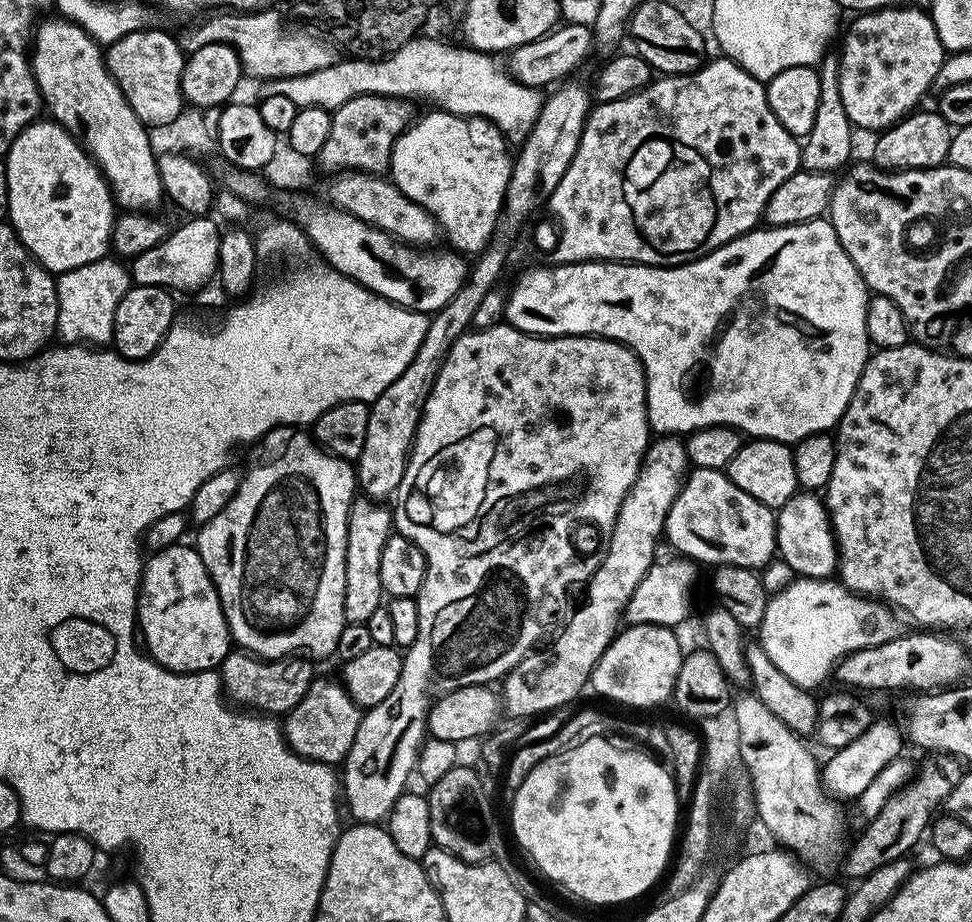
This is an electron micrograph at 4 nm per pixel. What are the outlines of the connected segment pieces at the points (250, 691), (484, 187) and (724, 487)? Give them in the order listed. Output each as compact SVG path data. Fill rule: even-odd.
M229 650L218 671L222 691L233 705L280 718L291 708L298 706L298 702L302 702L306 690L312 685L314 673L311 663L313 661L308 658L262 660L251 652Z
M432 110L429 116L417 119L404 129L403 134L394 142L392 147L392 162L390 179L393 184L406 194L418 206L425 208L430 215L435 216L440 231L446 237L453 249L461 254L479 254L488 247L492 237L498 231L500 214L504 211L504 195L512 173L511 155L499 152L496 148L487 148L472 137L468 129L469 121L453 112Z
M693 467L689 471L664 523L664 536L681 557L700 566L733 564L764 570L778 556L776 512L758 498L750 498L746 490L738 490L727 471L718 468Z

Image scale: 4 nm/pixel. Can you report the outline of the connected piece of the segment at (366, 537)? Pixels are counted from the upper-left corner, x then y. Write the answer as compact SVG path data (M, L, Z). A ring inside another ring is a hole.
M367 498L352 501L352 512L348 515L346 534L346 598L344 618L349 624L366 624L370 614L382 607L386 593L382 586L382 550L388 537L394 532L394 512L391 507Z

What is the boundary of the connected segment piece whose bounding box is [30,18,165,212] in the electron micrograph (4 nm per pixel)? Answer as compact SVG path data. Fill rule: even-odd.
M41 19L30 41L32 73L40 87L43 107L52 111L51 119L84 145L107 180L113 201L121 209L130 212L159 209L156 207L165 194L149 129L130 110L130 102L108 73L101 45L74 22L55 19Z

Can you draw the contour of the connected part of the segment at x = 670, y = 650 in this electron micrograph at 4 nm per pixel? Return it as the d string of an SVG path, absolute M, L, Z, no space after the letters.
M628 624L623 630L617 631L592 672L591 691L596 691L616 704L625 704L628 708L656 708L659 704L669 703L672 691L676 688L678 670L685 657L685 653L680 652L680 640L676 634L673 629L657 624Z

